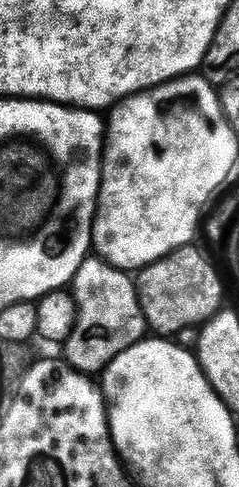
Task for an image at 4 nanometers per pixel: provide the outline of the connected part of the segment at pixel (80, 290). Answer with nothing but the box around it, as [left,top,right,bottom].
[62,255,148,374]

